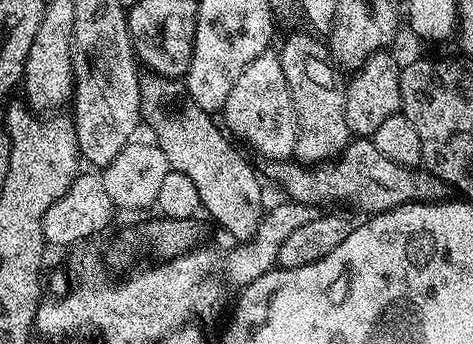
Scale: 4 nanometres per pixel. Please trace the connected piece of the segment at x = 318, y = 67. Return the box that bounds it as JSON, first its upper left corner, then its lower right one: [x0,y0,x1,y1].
[278,32,350,164]

